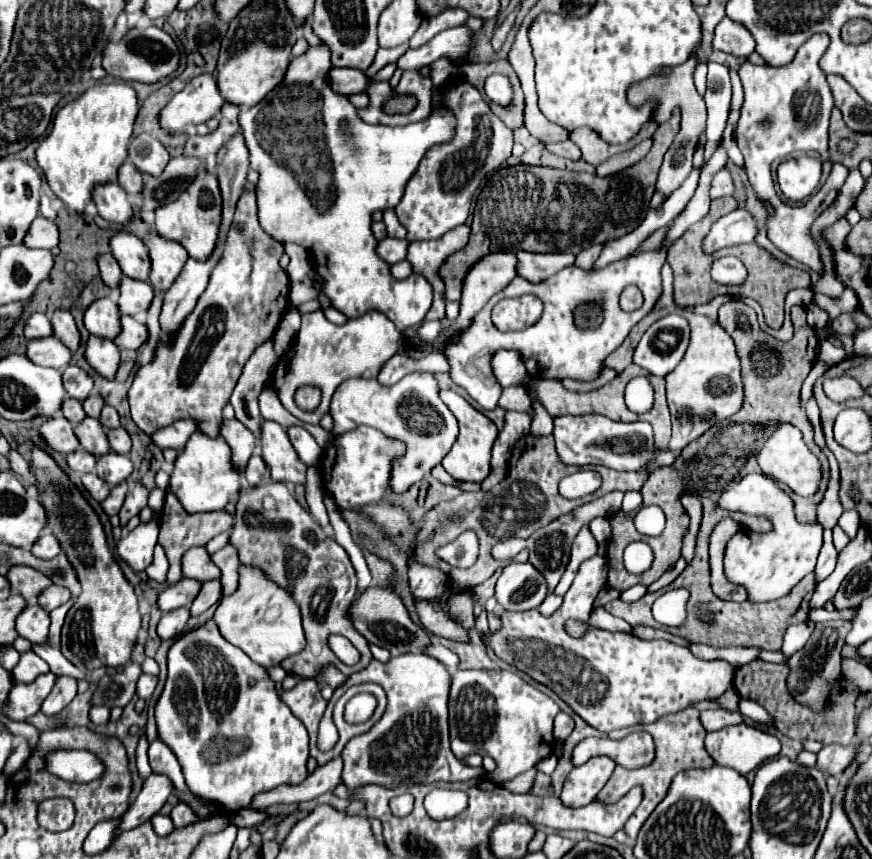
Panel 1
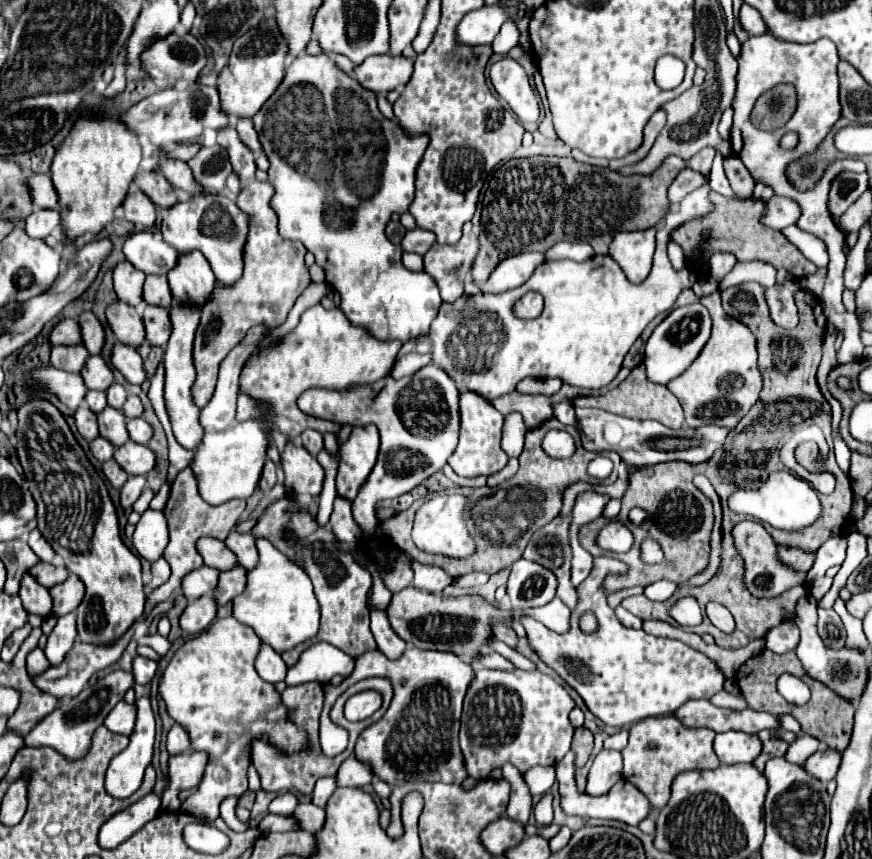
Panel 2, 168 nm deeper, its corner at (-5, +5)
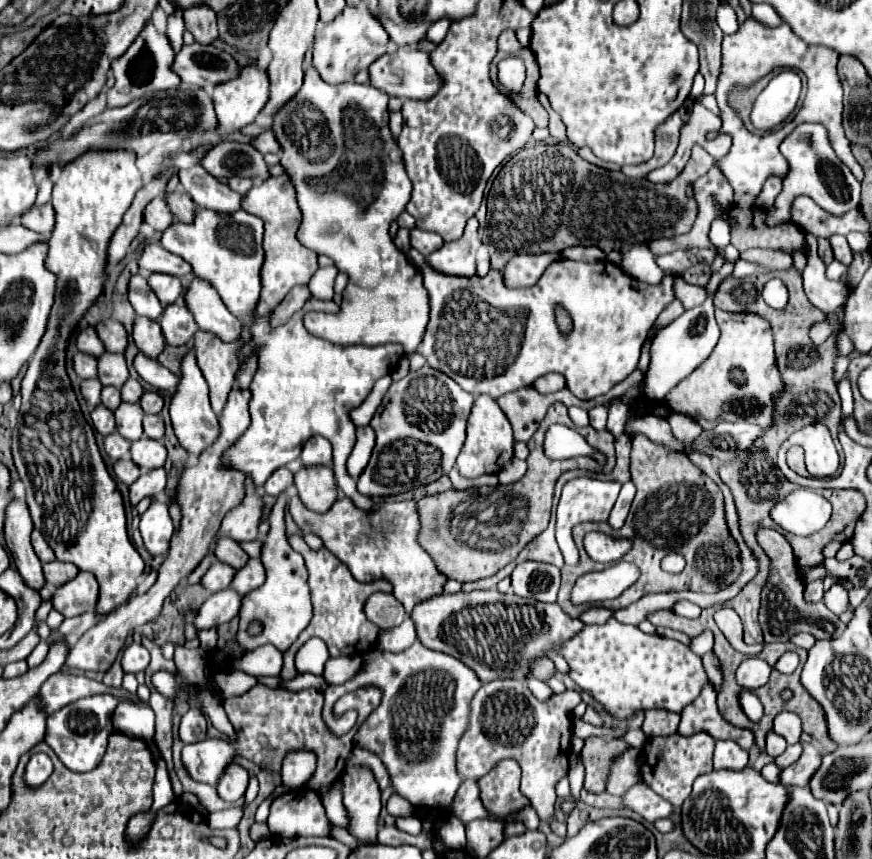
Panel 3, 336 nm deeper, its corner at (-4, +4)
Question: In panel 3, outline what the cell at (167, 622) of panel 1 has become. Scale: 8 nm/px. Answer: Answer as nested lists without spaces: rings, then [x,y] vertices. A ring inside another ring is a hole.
[[[224,589],[214,595],[210,595],[202,607],[198,609],[198,615],[194,619],[194,625],[198,629],[210,629],[216,625],[222,625],[238,615],[242,607],[242,595],[238,595],[234,589]]]

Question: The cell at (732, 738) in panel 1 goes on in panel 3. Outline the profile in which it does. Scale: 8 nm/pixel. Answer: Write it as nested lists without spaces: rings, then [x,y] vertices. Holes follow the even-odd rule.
[[[716,741],[714,769],[744,769],[748,763],[748,751],[732,741]]]

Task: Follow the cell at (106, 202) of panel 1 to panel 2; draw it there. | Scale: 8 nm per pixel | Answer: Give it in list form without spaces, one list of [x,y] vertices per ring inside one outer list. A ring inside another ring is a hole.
[[[139,190],[129,192],[123,200],[123,212],[125,220],[133,222],[137,228],[151,228],[155,224],[155,204]]]

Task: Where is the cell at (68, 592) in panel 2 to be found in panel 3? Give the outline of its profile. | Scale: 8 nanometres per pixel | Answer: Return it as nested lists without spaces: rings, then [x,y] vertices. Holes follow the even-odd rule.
[[[80,571],[74,579],[70,579],[66,585],[58,587],[52,595],[52,605],[56,611],[60,611],[64,617],[76,617],[96,607],[98,603],[98,581],[92,573]]]

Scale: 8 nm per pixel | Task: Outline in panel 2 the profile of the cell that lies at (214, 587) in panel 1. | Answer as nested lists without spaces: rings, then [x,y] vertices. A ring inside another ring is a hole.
[[[235,566],[235,568],[219,574],[219,582],[213,592],[213,598],[219,602],[219,606],[231,602],[237,594],[241,594],[245,590],[245,576],[247,576],[247,572],[241,566]]]

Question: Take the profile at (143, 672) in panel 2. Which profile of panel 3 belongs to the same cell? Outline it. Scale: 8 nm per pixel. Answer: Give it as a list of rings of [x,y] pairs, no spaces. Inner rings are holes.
[[[132,643],[130,647],[126,647],[124,655],[122,655],[122,667],[126,673],[138,673],[144,671],[150,663],[150,653],[146,651],[146,647]]]

